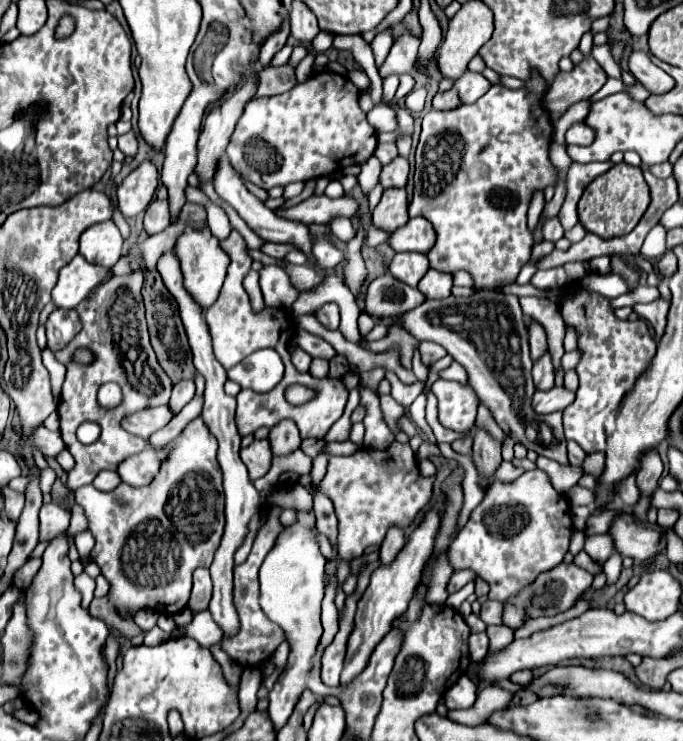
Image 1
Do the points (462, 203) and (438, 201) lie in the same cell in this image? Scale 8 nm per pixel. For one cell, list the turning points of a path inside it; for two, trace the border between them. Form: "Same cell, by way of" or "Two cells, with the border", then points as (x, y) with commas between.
Same cell, by way of (450, 198)

